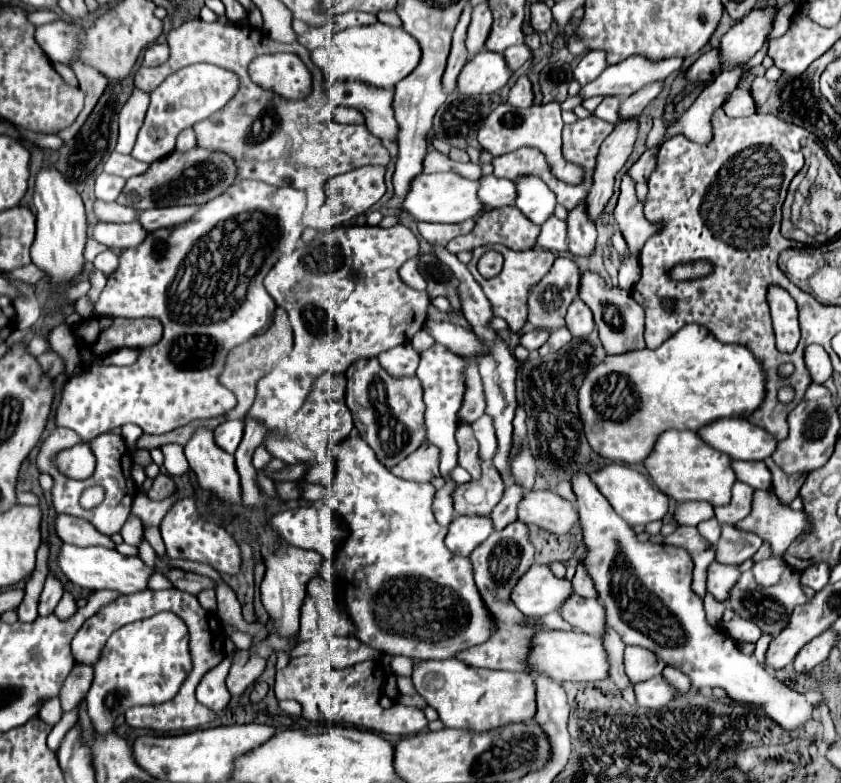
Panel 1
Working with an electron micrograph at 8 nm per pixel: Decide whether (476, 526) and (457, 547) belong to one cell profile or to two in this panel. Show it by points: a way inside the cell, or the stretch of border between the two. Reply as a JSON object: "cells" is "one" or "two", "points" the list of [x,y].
{"cells":"one","points":[[467,538]]}

